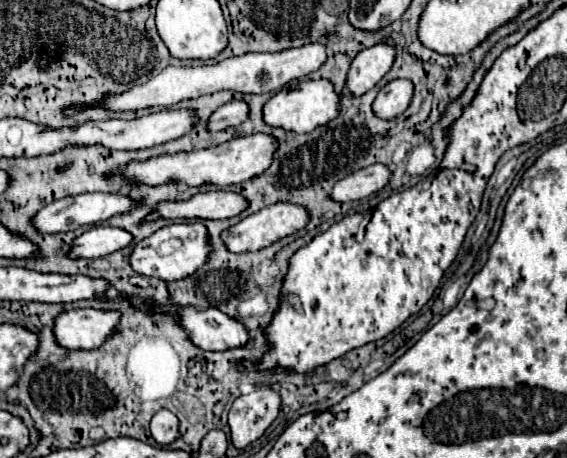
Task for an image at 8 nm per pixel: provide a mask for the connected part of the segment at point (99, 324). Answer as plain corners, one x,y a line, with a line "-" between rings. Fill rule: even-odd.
70,310
56,318
54,334
64,348
94,350
118,334
120,310

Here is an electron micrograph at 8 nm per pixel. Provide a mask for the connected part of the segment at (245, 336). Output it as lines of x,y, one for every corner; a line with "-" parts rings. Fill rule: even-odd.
156,308
158,312
176,312
180,314
180,324
190,332
190,338
196,346
210,352
224,352
228,348
246,346
250,342
248,328
228,314
212,310
188,310
188,308

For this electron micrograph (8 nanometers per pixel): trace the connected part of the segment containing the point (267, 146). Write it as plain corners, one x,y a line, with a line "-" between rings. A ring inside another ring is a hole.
250,134
250,136
236,136
220,146
206,148
206,150
194,150
194,152
180,152
172,156
160,156
150,158
140,164
128,164
124,174
134,182
144,184
164,184
170,180
184,180
182,184
188,186
200,186
200,184
216,184
220,188
230,184
240,184
246,180
254,180
260,174
264,174
272,160
274,152
278,148
278,140
272,134

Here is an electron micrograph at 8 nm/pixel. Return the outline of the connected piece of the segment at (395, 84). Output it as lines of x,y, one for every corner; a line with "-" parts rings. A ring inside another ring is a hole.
396,78
378,92
372,108
376,110
376,116
380,118
394,118
410,106
412,94
414,94
412,80

